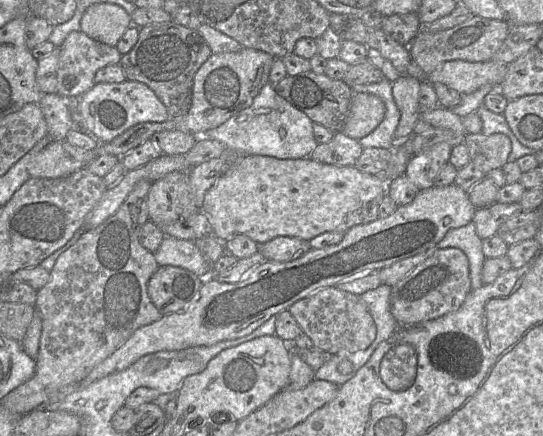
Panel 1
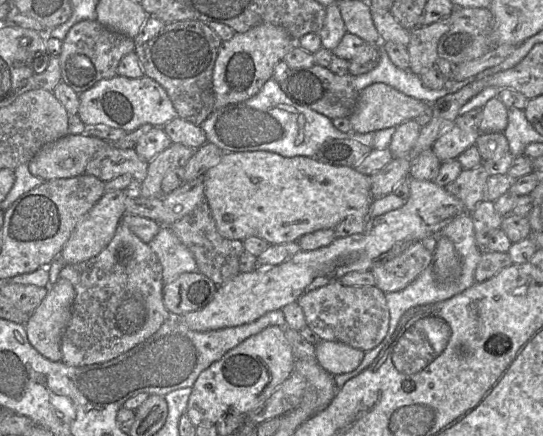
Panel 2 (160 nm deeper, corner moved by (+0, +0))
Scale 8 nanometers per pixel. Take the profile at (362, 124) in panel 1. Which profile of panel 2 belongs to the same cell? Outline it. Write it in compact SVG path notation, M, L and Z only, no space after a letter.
M373 83L359 92L355 109L349 119L354 132L375 132L413 120L429 105L388 84Z

